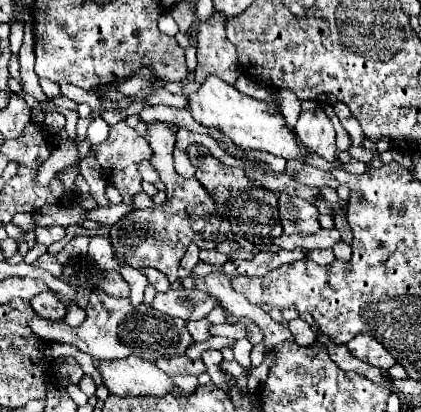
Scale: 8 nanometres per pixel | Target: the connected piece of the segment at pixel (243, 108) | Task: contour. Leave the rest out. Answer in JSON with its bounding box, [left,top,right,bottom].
[188,75,304,159]

